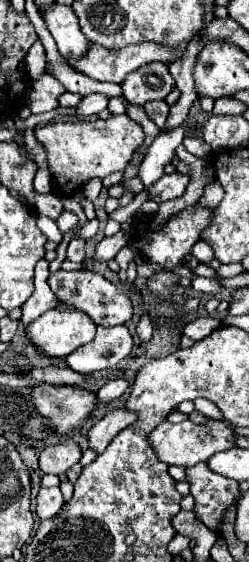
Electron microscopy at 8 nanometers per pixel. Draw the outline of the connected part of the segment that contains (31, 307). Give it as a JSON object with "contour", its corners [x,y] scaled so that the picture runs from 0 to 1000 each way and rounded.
{"contour":[[[165,461],[141,475],[141,518],[133,525],[108,532],[108,539],[92,543],[92,578],[116,582],[116,575],[133,575],[133,568],[149,568],[165,557],[221,550],[245,536],[213,525],[213,518],[189,507],[189,493],[197,493],[197,468],[181,461]]]}

